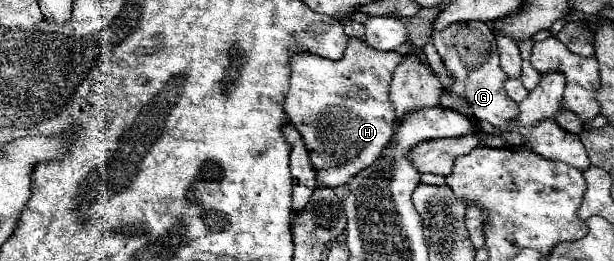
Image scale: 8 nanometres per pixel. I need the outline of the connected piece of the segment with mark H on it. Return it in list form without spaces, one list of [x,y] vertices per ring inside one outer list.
[[[349,39],[343,59],[331,61],[319,57],[309,51],[299,51],[291,57],[291,83],[289,93],[285,97],[285,113],[297,131],[303,135],[305,147],[309,151],[311,163],[317,169],[317,181],[327,187],[347,185],[359,171],[369,167],[381,151],[389,145],[395,133],[395,111],[387,91],[393,77],[395,67],[405,59],[405,55],[397,51],[375,51],[363,39]]]

